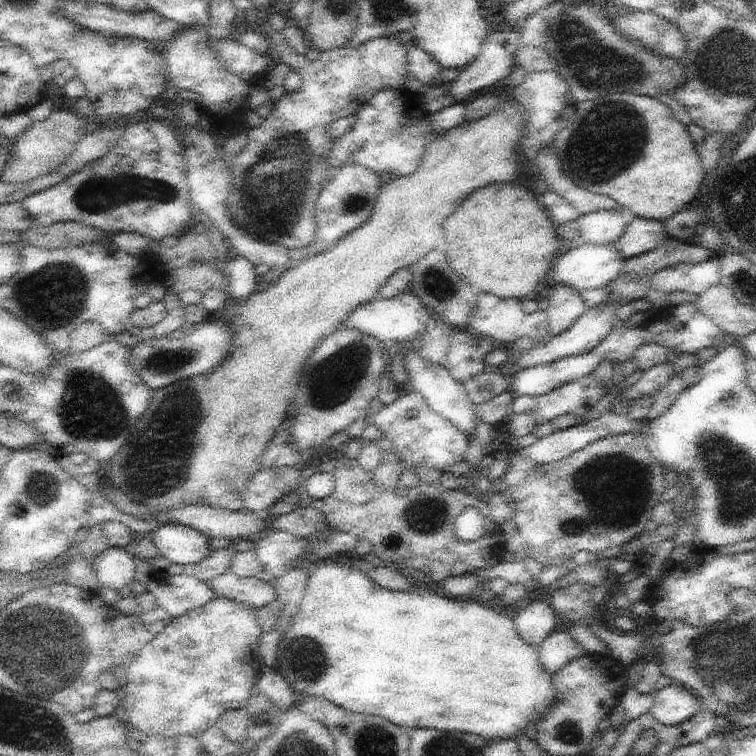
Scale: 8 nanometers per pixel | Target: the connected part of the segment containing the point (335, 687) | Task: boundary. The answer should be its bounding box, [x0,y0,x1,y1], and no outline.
[272,554,557,741]

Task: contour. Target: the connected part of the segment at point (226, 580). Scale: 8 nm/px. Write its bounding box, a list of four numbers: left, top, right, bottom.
[209,571,276,610]

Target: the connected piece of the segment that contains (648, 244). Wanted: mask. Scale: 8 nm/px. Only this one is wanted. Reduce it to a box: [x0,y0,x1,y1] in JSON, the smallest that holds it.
[613,217,667,259]

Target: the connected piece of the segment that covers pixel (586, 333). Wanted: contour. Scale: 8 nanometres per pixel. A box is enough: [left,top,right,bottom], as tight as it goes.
[515,303,625,369]

